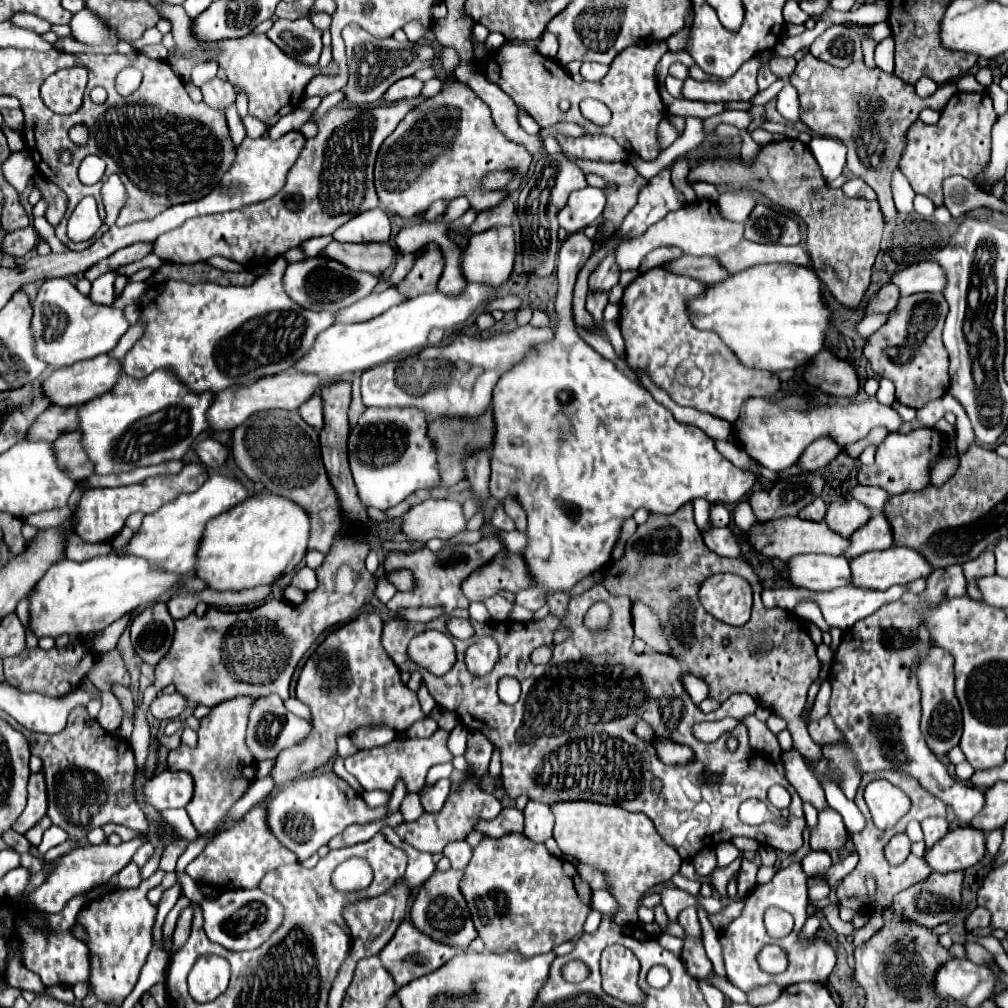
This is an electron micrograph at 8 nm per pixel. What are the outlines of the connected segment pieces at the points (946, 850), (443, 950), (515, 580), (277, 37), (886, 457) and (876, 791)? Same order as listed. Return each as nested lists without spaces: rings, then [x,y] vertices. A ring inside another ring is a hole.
[[[958,827],[948,831],[940,843],[932,845],[924,853],[924,861],[936,873],[964,871],[976,865],[986,853],[986,837],[972,827]]]
[[[402,921],[400,927],[396,929],[394,937],[390,939],[390,943],[378,953],[384,969],[392,975],[396,987],[406,985],[412,979],[418,979],[422,975],[428,975],[432,971],[436,971],[438,967],[442,967],[446,961],[450,961],[456,955],[456,947],[448,947],[442,943],[436,943],[432,939],[428,939],[426,935],[422,935],[410,921]]]
[[[498,553],[464,581],[462,591],[470,601],[482,601],[484,597],[496,595],[498,591],[516,593],[518,589],[528,587],[532,587],[532,581],[528,569],[524,567],[522,555]]]
[[[308,17],[300,21],[278,19],[274,27],[266,33],[286,55],[304,63],[316,65],[322,53],[322,31],[316,29]]]
[[[914,429],[910,433],[889,433],[876,448],[875,461],[868,467],[860,467],[856,479],[860,485],[874,485],[884,489],[888,495],[900,495],[906,491],[920,491],[930,483],[928,465],[932,459],[942,455],[946,437],[936,429]]]
[[[878,779],[866,785],[864,799],[872,811],[876,825],[894,825],[908,811],[908,795],[894,787],[892,783]]]

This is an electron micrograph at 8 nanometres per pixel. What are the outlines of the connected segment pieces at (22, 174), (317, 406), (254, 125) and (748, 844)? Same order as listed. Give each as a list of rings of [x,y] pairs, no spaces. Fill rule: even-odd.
[[[16,151],[2,163],[2,173],[6,177],[6,181],[18,193],[22,193],[26,189],[28,181],[32,179],[32,175],[36,173],[36,167],[34,167],[34,161],[24,151]]]
[[[314,393],[302,407],[300,407],[300,417],[312,425],[314,429],[318,429],[324,421],[324,415],[322,415],[322,399],[318,393]]]
[[[250,115],[244,119],[244,127],[246,127],[248,137],[260,137],[260,135],[264,135],[268,131],[268,127],[260,119],[250,117]]]
[[[732,837],[732,843],[740,851],[758,851],[758,847],[760,847],[760,843],[756,839],[748,839],[748,837]]]

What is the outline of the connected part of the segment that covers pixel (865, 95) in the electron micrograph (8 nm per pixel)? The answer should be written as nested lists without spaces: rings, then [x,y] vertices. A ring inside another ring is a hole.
[[[806,53],[798,63],[794,73],[790,75],[790,83],[796,87],[800,103],[802,103],[802,121],[816,133],[840,139],[848,147],[848,169],[856,177],[852,177],[842,189],[848,197],[862,197],[862,199],[876,199],[882,209],[882,215],[886,221],[894,221],[898,217],[898,211],[892,201],[890,191],[890,175],[892,169],[898,165],[900,155],[904,151],[904,139],[906,129],[918,119],[918,113],[922,109],[930,108],[941,112],[948,103],[948,99],[957,93],[954,83],[940,85],[938,91],[926,99],[918,97],[914,91],[914,85],[904,83],[896,75],[888,75],[882,69],[868,69],[862,61],[852,63],[846,69],[836,69],[810,53]],[[860,99],[868,101],[882,101],[882,109],[876,109],[876,113],[870,119],[870,111],[860,107]]]

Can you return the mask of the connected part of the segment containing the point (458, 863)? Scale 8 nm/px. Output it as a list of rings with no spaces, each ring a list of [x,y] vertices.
[[[456,841],[444,847],[444,855],[450,859],[452,869],[464,871],[464,867],[468,865],[468,859],[472,857],[472,847],[466,841]]]

